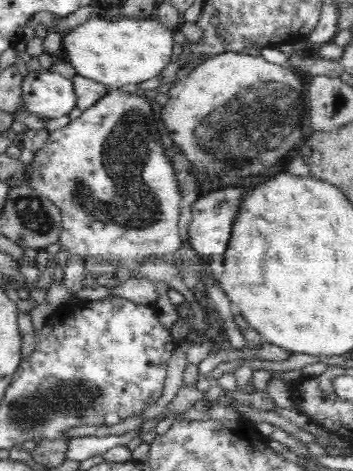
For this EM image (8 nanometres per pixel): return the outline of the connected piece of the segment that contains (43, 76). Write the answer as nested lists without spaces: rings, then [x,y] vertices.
[[[49,70],[30,71],[22,81],[22,104],[27,114],[53,119],[77,106],[73,81]]]

